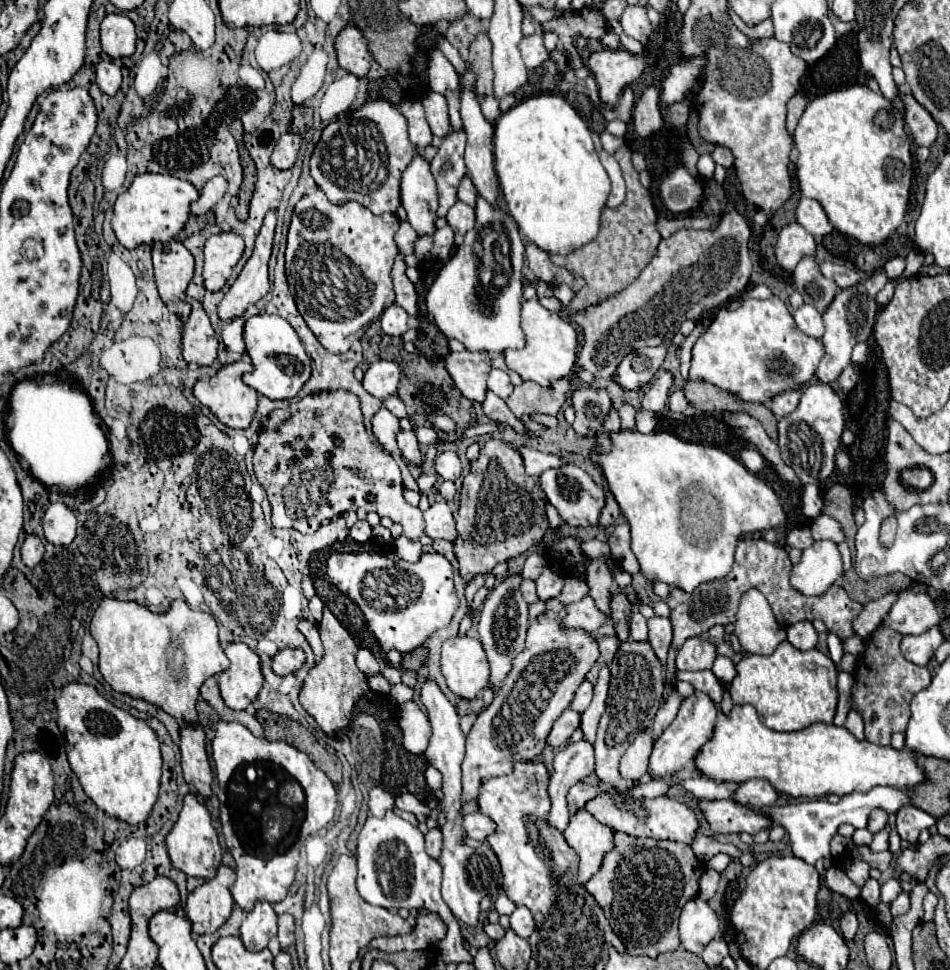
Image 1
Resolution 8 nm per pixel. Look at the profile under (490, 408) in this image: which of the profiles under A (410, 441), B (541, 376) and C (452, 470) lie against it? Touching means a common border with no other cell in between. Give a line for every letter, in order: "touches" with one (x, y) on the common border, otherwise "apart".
A: apart
B: apart
C: apart

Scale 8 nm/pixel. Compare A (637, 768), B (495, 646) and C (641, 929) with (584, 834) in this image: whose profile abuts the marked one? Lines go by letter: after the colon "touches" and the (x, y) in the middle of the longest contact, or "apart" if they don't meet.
A: apart
B: apart
C: touches (603, 859)

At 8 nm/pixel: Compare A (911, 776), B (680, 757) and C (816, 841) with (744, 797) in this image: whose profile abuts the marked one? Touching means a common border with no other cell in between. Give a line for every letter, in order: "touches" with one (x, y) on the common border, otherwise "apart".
A: touches (762, 779)
B: apart
C: touches (767, 806)

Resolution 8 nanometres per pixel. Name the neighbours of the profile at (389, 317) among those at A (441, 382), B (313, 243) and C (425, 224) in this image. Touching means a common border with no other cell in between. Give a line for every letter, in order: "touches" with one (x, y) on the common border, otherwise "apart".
A: apart
B: touches (384, 310)
C: apart

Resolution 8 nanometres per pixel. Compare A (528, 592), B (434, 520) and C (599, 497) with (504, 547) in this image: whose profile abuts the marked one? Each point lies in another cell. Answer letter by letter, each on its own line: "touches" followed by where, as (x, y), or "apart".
A: apart
B: touches (455, 528)
C: touches (542, 490)

